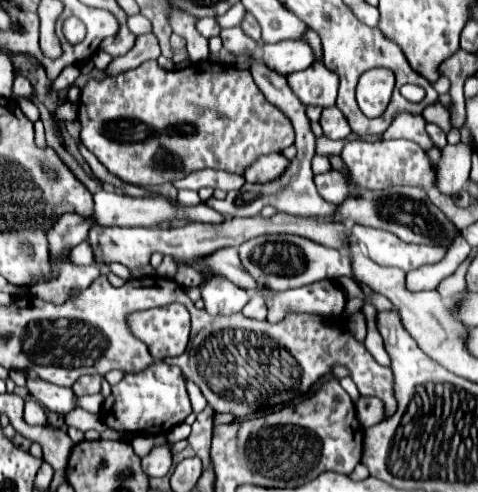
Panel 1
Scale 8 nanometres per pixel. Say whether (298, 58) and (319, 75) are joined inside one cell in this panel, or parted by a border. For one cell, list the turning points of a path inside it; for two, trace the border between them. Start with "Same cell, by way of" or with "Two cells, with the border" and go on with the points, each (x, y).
Two cells, with the border (285, 76), (292, 74), (294, 71), (308, 69), (308, 67), (310, 67), (310, 65), (312, 65), (312, 63), (314, 63), (315, 60)

